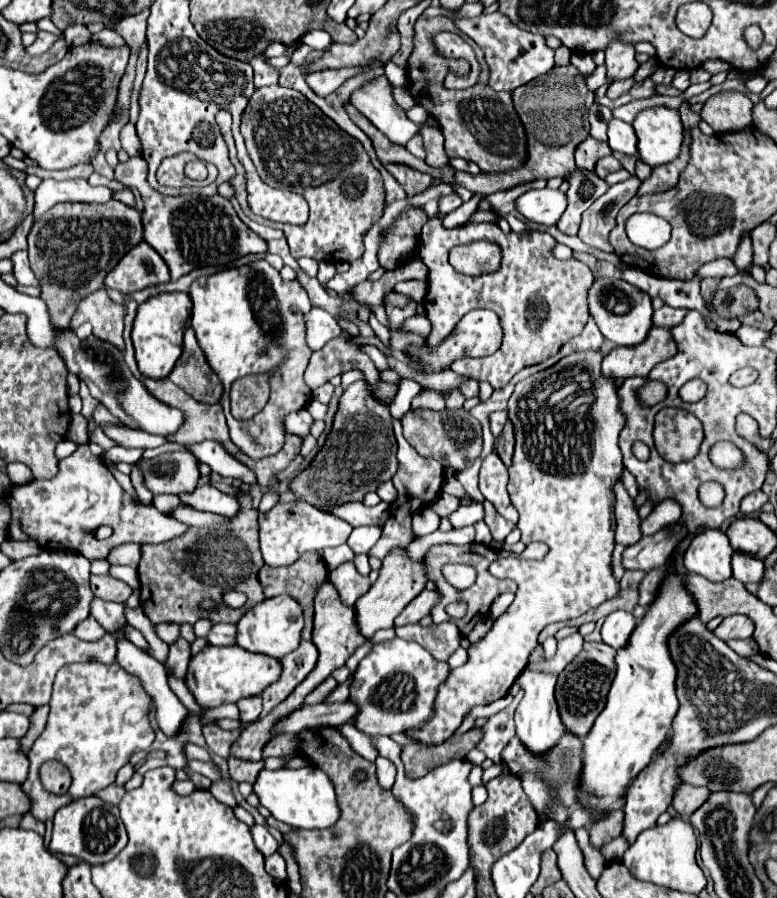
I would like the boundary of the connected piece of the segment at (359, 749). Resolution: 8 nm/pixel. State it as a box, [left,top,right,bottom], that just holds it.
[338,723,378,761]

